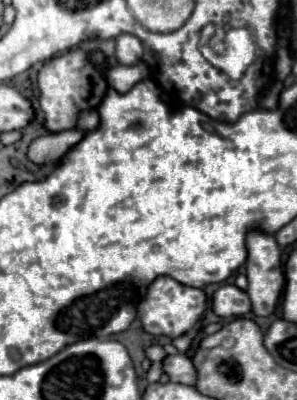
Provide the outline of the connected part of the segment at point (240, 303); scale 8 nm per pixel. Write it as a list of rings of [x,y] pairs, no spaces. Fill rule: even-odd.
[[[224,284],[214,292],[212,310],[216,316],[222,316],[222,318],[244,316],[250,312],[250,300],[248,300],[246,292],[242,292],[240,288]]]

